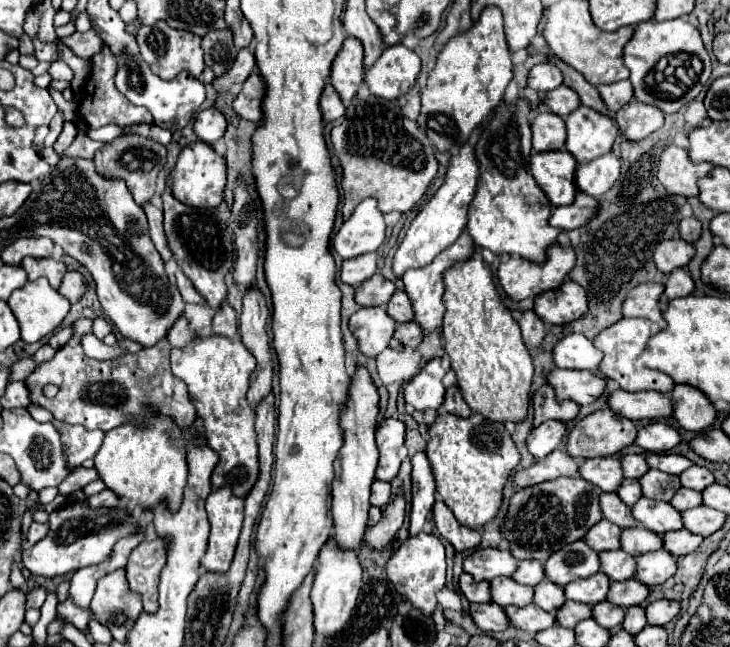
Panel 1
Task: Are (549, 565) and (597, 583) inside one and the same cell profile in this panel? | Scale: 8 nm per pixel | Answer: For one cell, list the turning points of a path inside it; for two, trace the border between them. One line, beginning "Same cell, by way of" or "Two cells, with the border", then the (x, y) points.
Two cells, with the border (564, 587), (566, 586), (566, 584), (569, 584), (570, 582), (577, 580), (578, 578), (587, 578), (589, 575), (595, 574), (596, 572), (600, 571)

